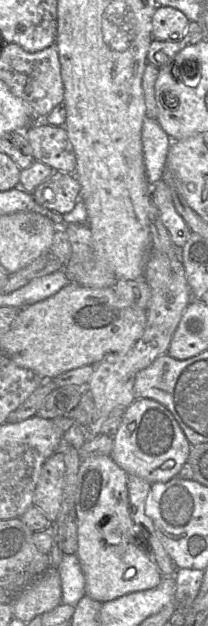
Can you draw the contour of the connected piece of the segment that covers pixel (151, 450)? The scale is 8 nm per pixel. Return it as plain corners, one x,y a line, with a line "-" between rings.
137,398
125,409
121,425
113,438
110,456
114,462
128,475
139,476
151,484
166,483
178,477
182,466
188,462
192,447
172,413
149,398

